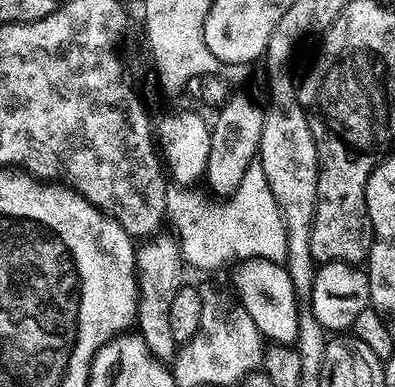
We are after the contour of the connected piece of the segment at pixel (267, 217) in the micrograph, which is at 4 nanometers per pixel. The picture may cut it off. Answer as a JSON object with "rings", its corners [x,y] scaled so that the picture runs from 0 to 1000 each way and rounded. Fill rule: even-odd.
{"rings":[[[633,429],[620,444],[603,486],[577,509],[570,537],[567,607],[595,633],[597,649],[620,667],[651,664],[719,685],[732,667],[727,594],[716,543],[704,527],[678,468],[656,429]]]}

